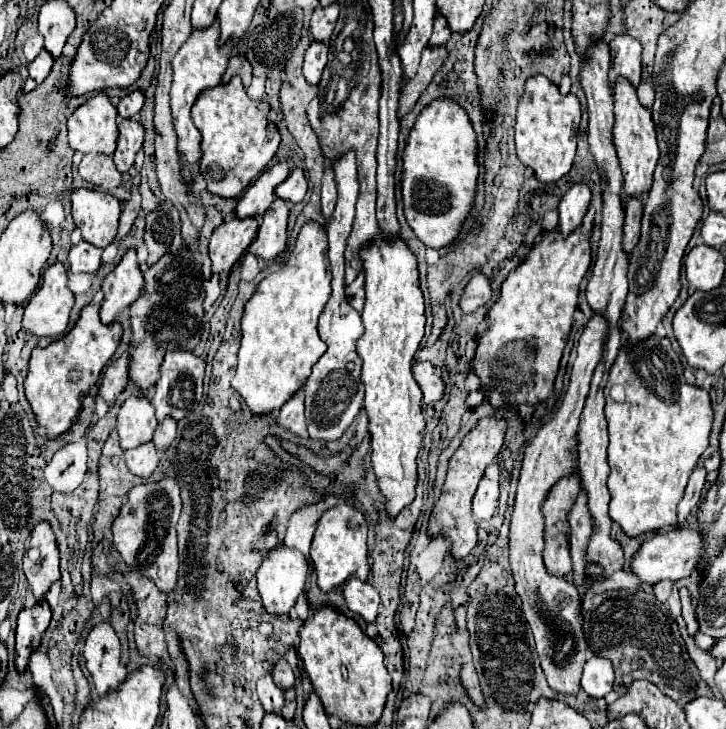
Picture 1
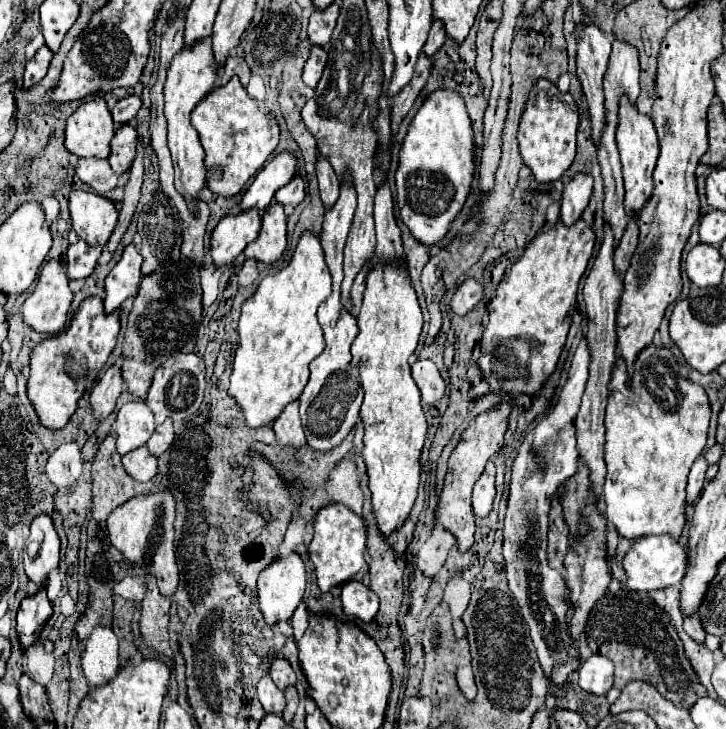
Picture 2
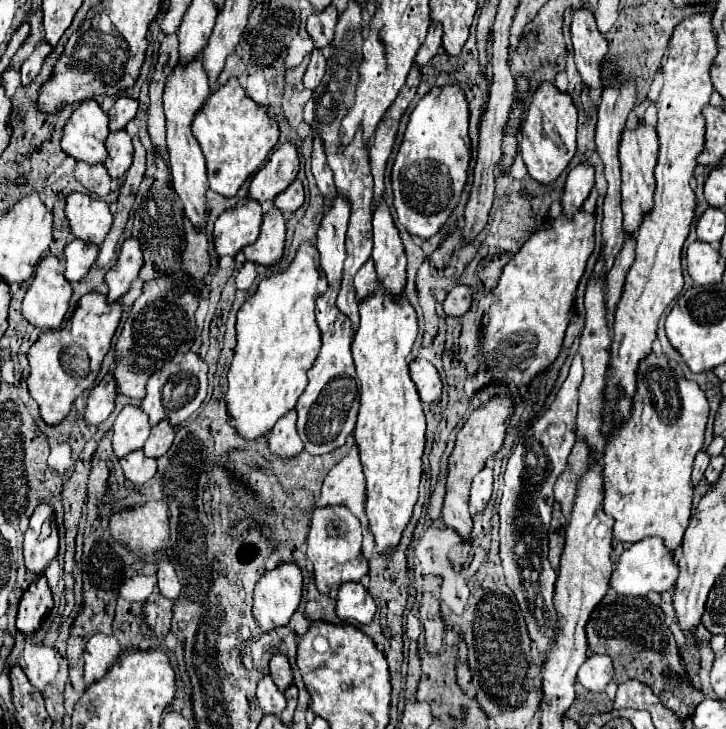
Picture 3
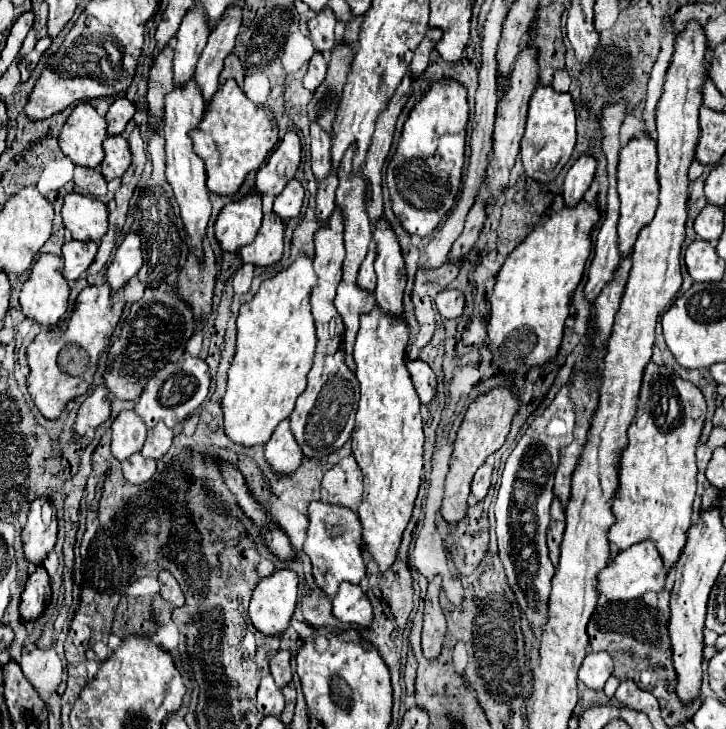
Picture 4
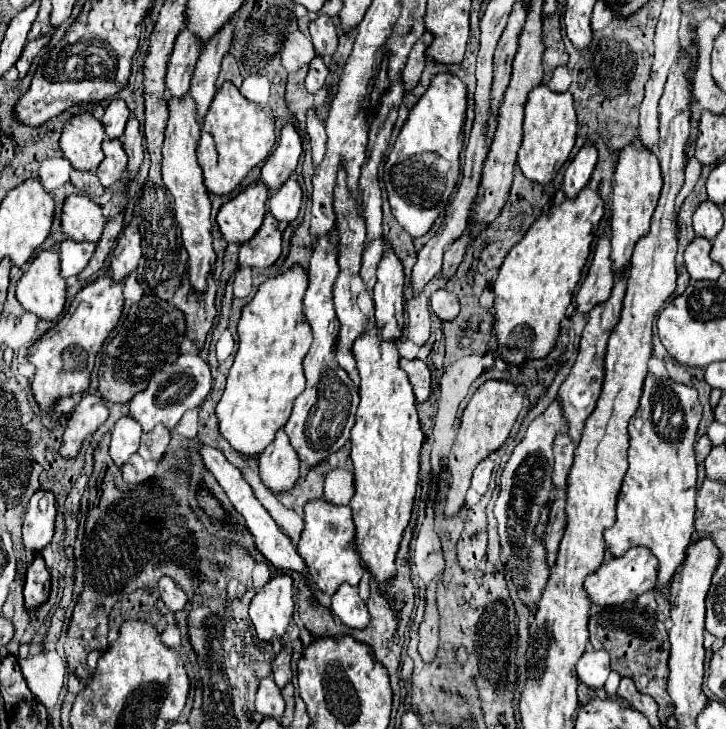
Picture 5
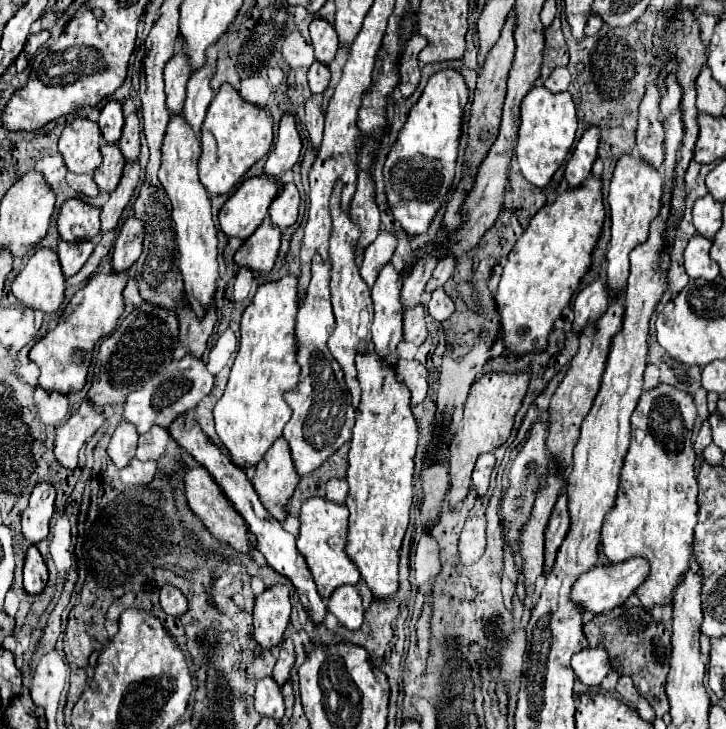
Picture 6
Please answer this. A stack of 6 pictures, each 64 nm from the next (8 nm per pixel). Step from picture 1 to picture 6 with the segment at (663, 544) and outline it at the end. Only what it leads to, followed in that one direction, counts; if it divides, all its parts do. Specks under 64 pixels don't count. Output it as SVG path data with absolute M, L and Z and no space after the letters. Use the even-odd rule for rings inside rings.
M632 556L632 560L624 560L624 564L606 564L606 566L594 566L586 574L582 574L574 588L572 588L572 600L578 602L584 612L600 614L608 612L616 606L622 606L632 594L636 594L636 586L640 588L642 580L648 578L648 560L640 560L640 556Z

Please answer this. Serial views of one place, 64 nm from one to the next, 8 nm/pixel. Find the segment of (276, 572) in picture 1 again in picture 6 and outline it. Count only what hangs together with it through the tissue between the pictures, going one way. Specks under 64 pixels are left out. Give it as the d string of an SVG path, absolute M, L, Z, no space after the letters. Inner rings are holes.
M288 584L266 588L254 602L254 640L262 648L278 646L290 622L290 612L292 604Z

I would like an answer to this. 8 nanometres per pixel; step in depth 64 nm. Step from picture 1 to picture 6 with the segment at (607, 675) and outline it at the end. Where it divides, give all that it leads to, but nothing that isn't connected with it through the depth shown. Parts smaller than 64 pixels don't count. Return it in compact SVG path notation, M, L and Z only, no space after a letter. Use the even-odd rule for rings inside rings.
M584 648L572 658L572 668L582 684L596 688L610 672L610 660L602 648Z

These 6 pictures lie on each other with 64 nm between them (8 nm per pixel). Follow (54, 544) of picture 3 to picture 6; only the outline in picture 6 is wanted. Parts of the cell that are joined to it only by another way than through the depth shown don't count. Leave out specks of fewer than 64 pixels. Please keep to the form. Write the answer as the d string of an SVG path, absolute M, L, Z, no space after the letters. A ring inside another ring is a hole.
M38 484L30 494L30 504L22 512L22 534L28 544L36 546L50 534L50 518L54 514L56 492L50 484Z

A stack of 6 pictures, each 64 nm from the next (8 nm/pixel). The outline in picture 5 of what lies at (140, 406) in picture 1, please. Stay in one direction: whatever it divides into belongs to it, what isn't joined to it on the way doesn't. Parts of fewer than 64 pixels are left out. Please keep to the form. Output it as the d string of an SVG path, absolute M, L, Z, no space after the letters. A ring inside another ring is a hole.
M122 416L112 430L112 442L110 442L110 456L116 466L122 466L140 446L142 428L132 420L132 416Z

